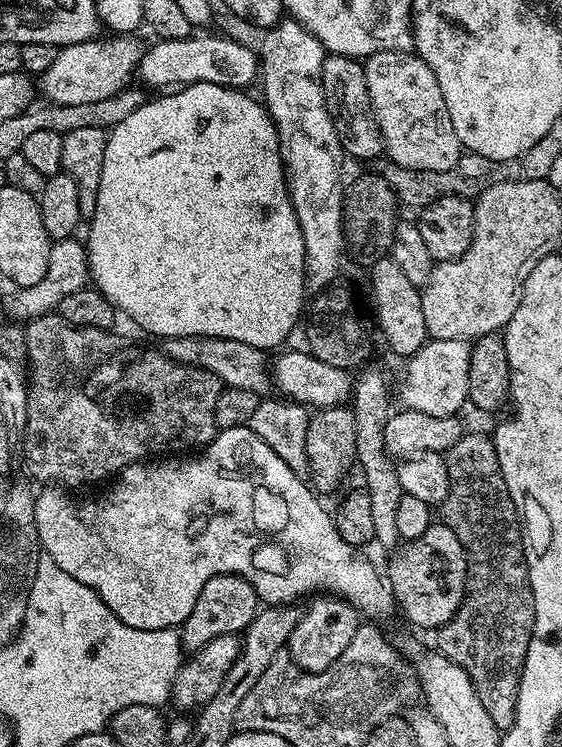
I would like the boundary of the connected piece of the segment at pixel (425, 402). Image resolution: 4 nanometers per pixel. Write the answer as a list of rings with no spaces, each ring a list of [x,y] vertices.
[[[458,338],[445,340],[429,339],[414,355],[407,357],[404,377],[400,380],[400,400],[409,412],[421,412],[431,416],[456,416],[460,407],[465,407],[468,398],[468,374],[471,343]]]

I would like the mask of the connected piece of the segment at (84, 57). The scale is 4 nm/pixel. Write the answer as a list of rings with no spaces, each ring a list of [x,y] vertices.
[[[116,34],[110,39],[97,38],[78,42],[77,44],[65,44],[60,48],[58,58],[54,58],[50,70],[46,70],[38,80],[38,88],[44,91],[45,101],[61,104],[62,106],[82,106],[82,102],[102,102],[102,98],[110,98],[118,94],[129,83],[131,76],[137,75],[140,66],[142,47],[128,34]]]

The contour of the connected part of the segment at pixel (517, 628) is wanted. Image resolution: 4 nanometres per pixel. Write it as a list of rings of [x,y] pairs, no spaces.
[[[465,434],[443,453],[443,457],[448,471],[448,493],[442,505],[442,523],[450,526],[450,530],[458,534],[458,542],[462,542],[468,560],[468,581],[464,584],[464,601],[456,613],[442,627],[435,629],[435,647],[450,658],[450,662],[462,666],[482,706],[486,706],[486,714],[494,718],[501,730],[506,730],[516,721],[516,695],[534,630],[534,598],[524,557],[522,521],[500,473],[496,447],[487,435]]]

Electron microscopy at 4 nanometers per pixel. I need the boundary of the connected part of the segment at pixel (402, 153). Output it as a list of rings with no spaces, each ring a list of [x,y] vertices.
[[[375,52],[363,61],[366,74],[366,86],[370,90],[372,117],[380,127],[380,136],[384,140],[384,152],[391,163],[400,168],[409,168],[411,172],[448,172],[460,160],[462,145],[458,134],[454,134],[454,122],[450,122],[450,110],[446,110],[446,98],[434,78],[434,70],[412,52]]]

